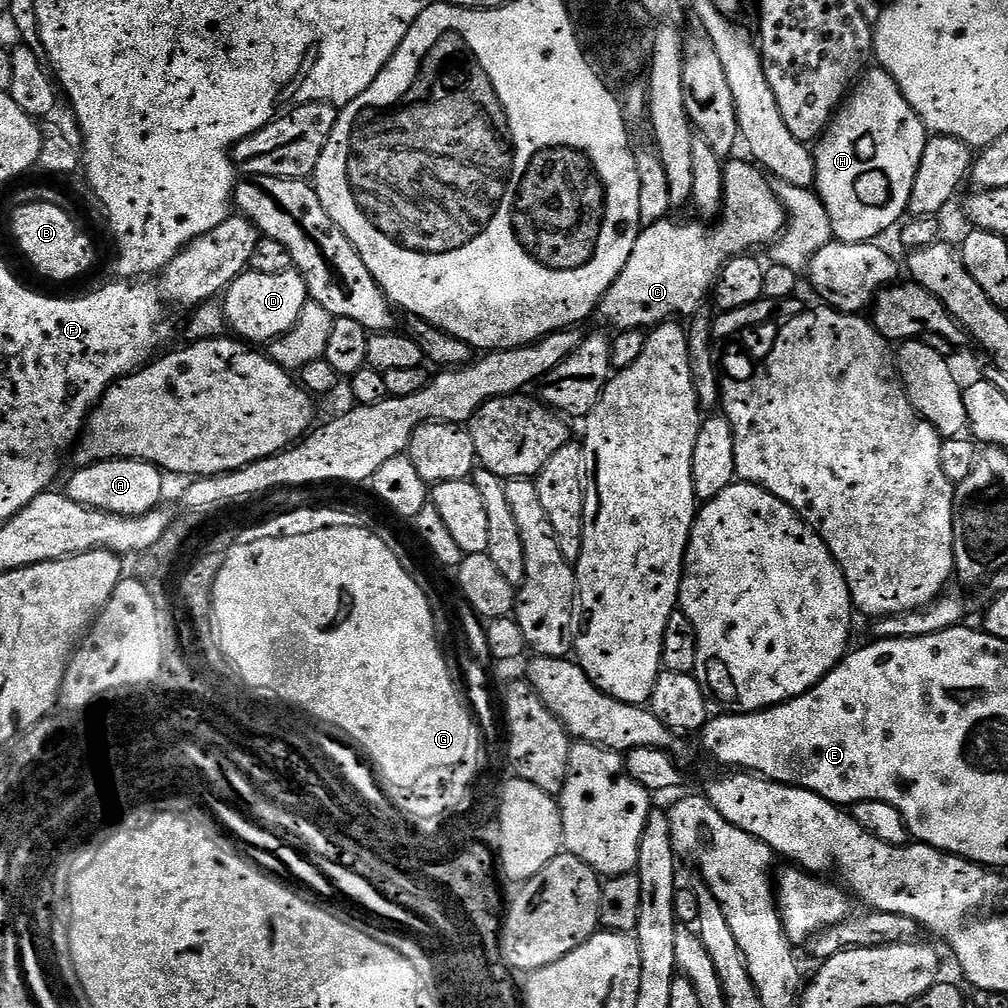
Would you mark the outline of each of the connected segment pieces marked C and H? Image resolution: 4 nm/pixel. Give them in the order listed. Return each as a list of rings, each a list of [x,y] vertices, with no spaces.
[[[732,158],[723,165],[724,170],[724,203],[723,211],[719,215],[719,219],[715,221],[711,226],[704,222],[695,222],[696,224],[675,224],[672,218],[665,218],[658,221],[654,225],[645,227],[641,231],[640,236],[634,242],[634,250],[630,250],[630,258],[626,262],[626,266],[622,270],[622,274],[618,274],[618,278],[610,286],[608,293],[600,300],[600,307],[598,309],[598,316],[601,316],[608,324],[613,324],[613,329],[627,330],[629,328],[638,328],[641,330],[651,330],[656,327],[657,324],[662,324],[671,321],[673,318],[685,318],[691,317],[693,313],[701,310],[704,299],[709,299],[710,293],[713,291],[717,278],[720,277],[720,273],[724,271],[725,264],[734,256],[742,256],[751,253],[752,248],[763,249],[765,246],[771,245],[772,241],[784,231],[786,227],[786,213],[783,206],[780,205],[779,198],[776,197],[776,189],[770,183],[768,185],[769,177],[765,175],[763,171],[755,163],[749,162],[747,159],[736,160]]]
[[[872,66],[857,79],[846,99],[841,103],[824,135],[815,141],[815,191],[830,216],[833,239],[847,244],[871,243],[890,229],[907,213],[914,178],[921,164],[926,143],[926,129],[920,116],[906,102],[898,82],[886,69]]]

